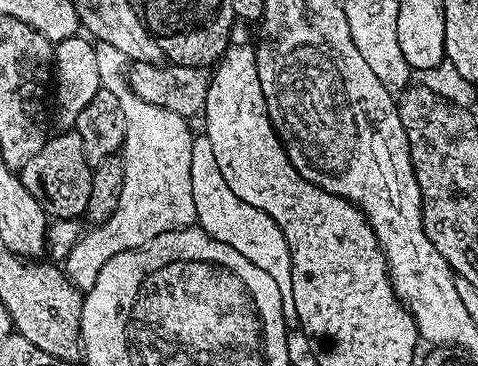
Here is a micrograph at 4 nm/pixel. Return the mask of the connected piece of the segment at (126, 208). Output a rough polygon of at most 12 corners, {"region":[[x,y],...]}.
{"region":[[97,43],[126,118],[118,210],[62,261],[81,290],[110,258],[196,224],[189,121],[132,92]]}

